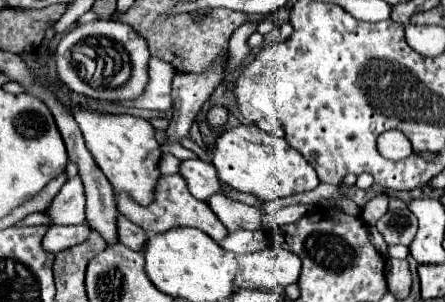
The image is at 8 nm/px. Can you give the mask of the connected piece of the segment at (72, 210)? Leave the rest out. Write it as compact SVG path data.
M80 176L70 178L50 208L46 210L54 224L82 224L84 222L84 206L86 206L86 194L84 184Z

